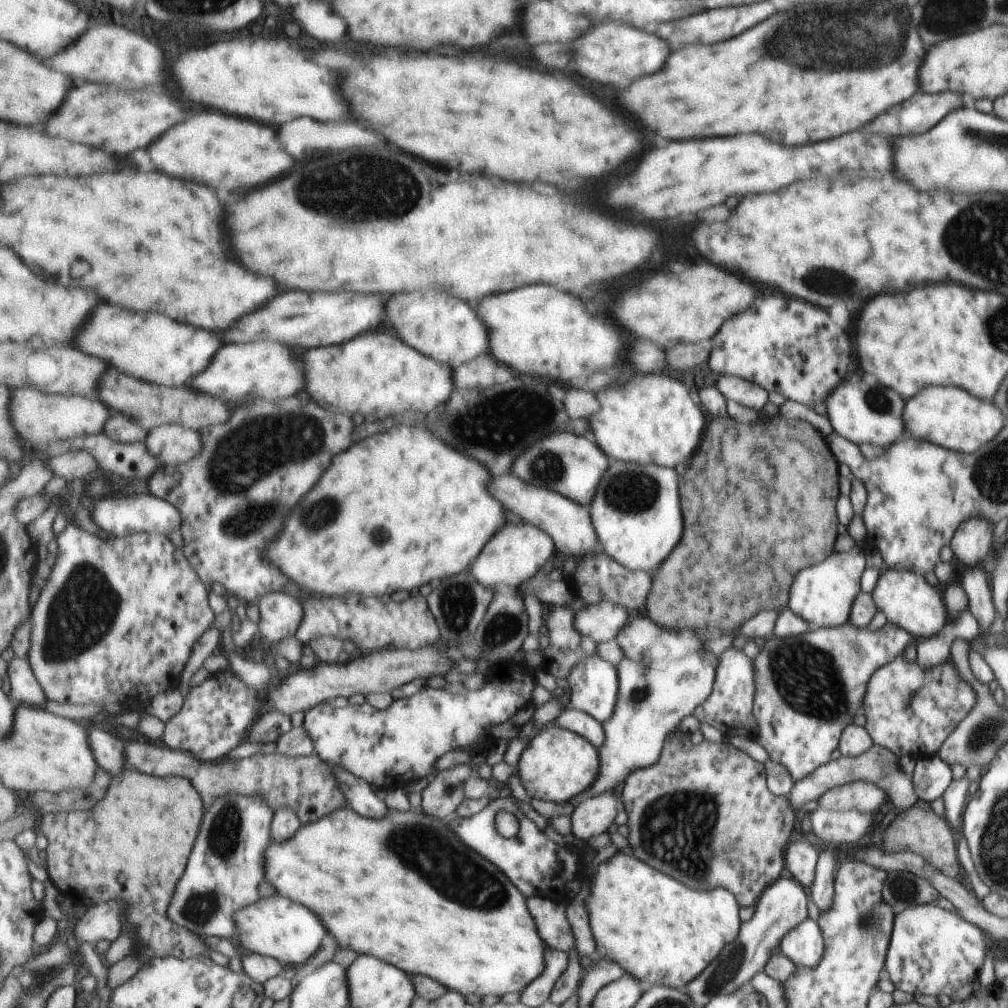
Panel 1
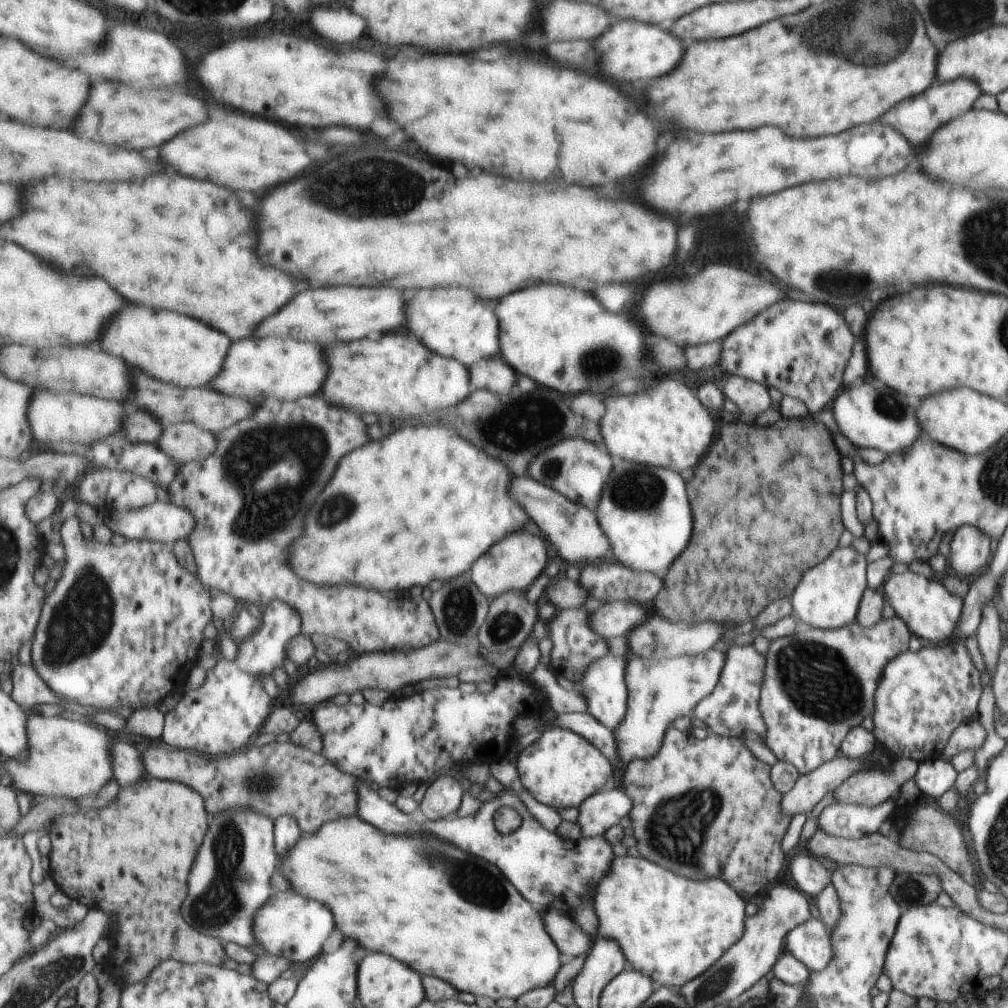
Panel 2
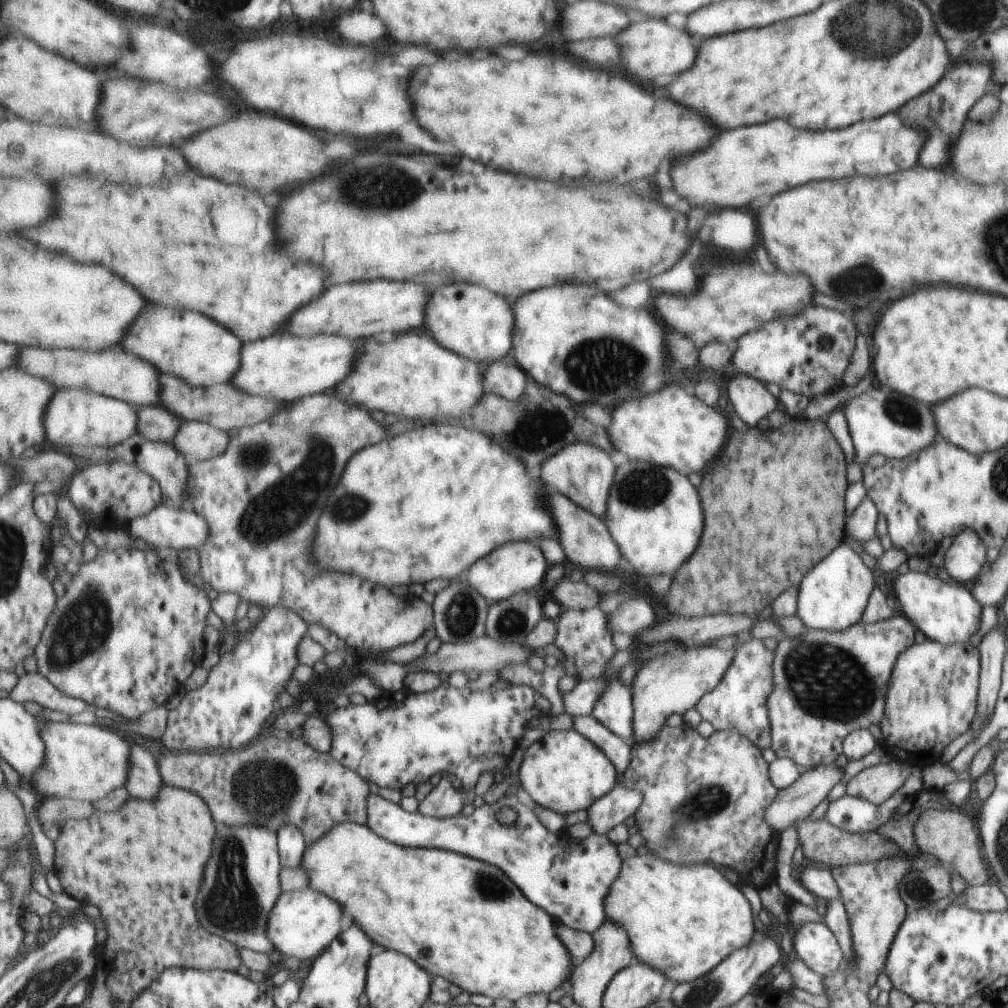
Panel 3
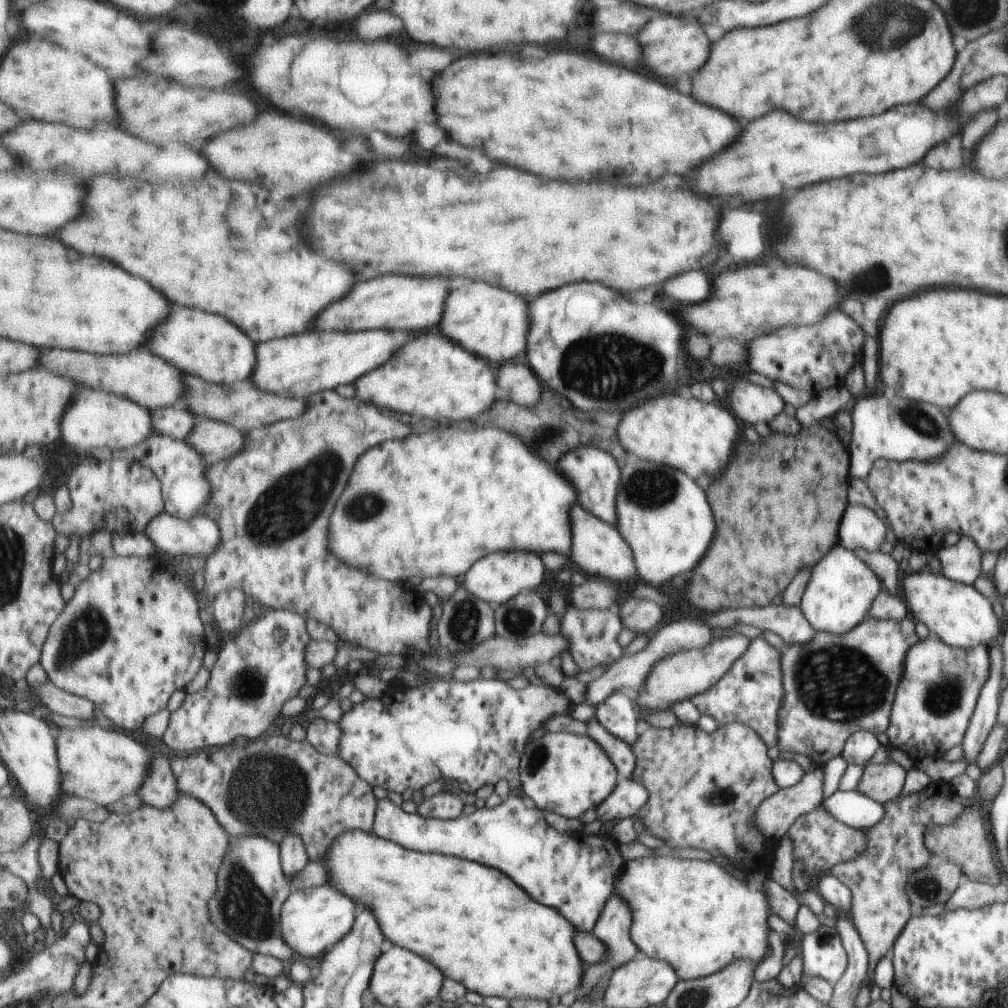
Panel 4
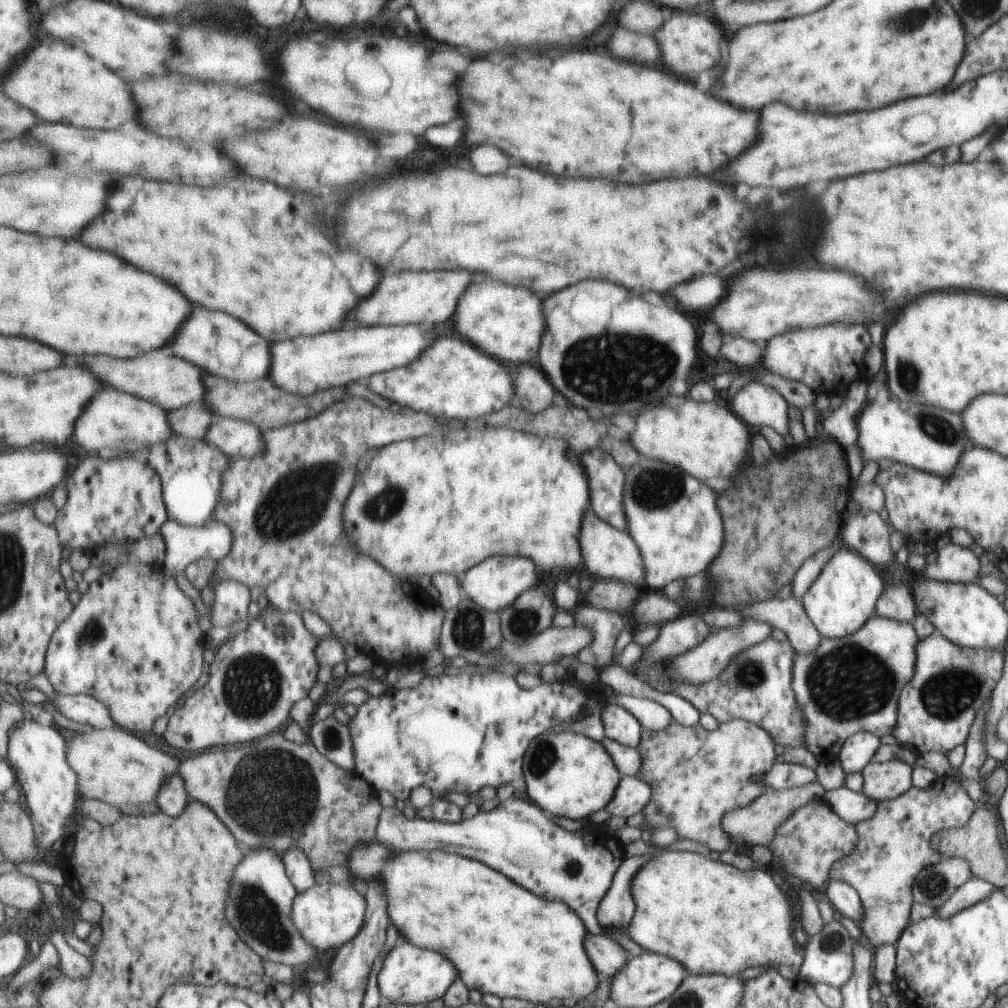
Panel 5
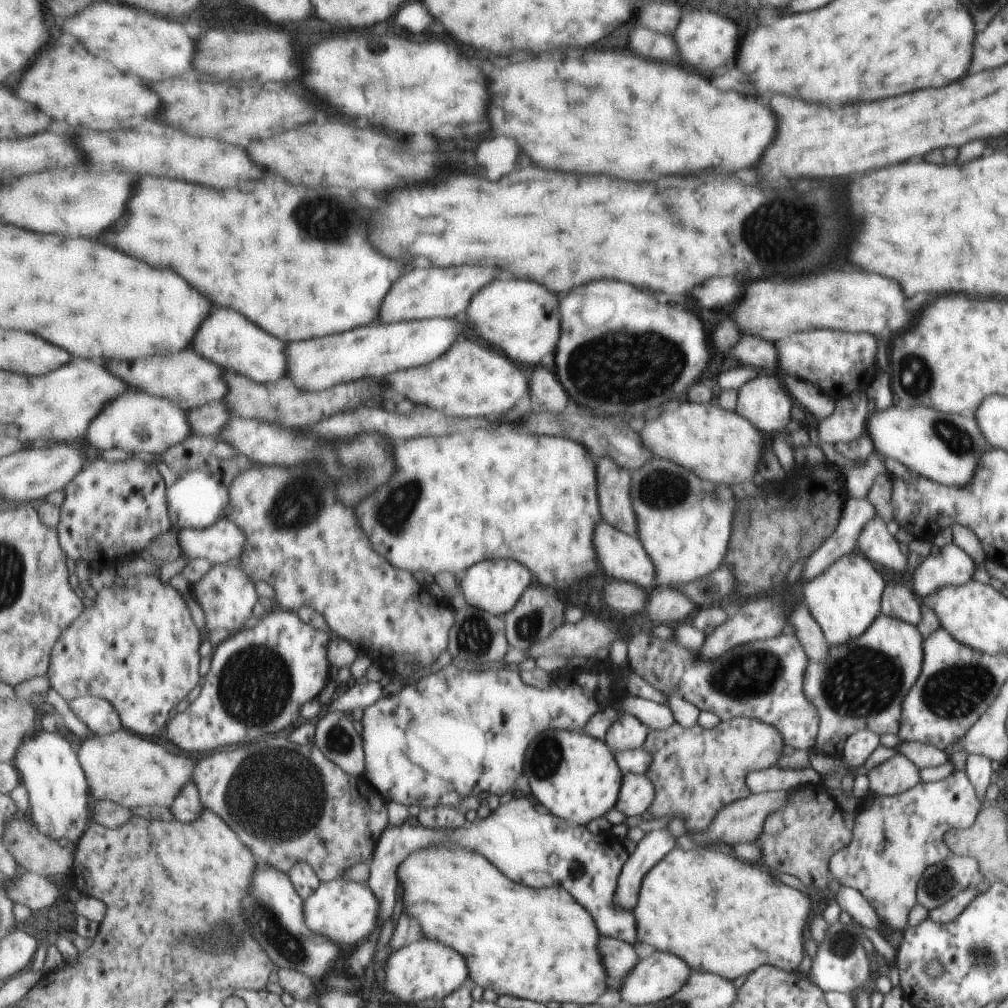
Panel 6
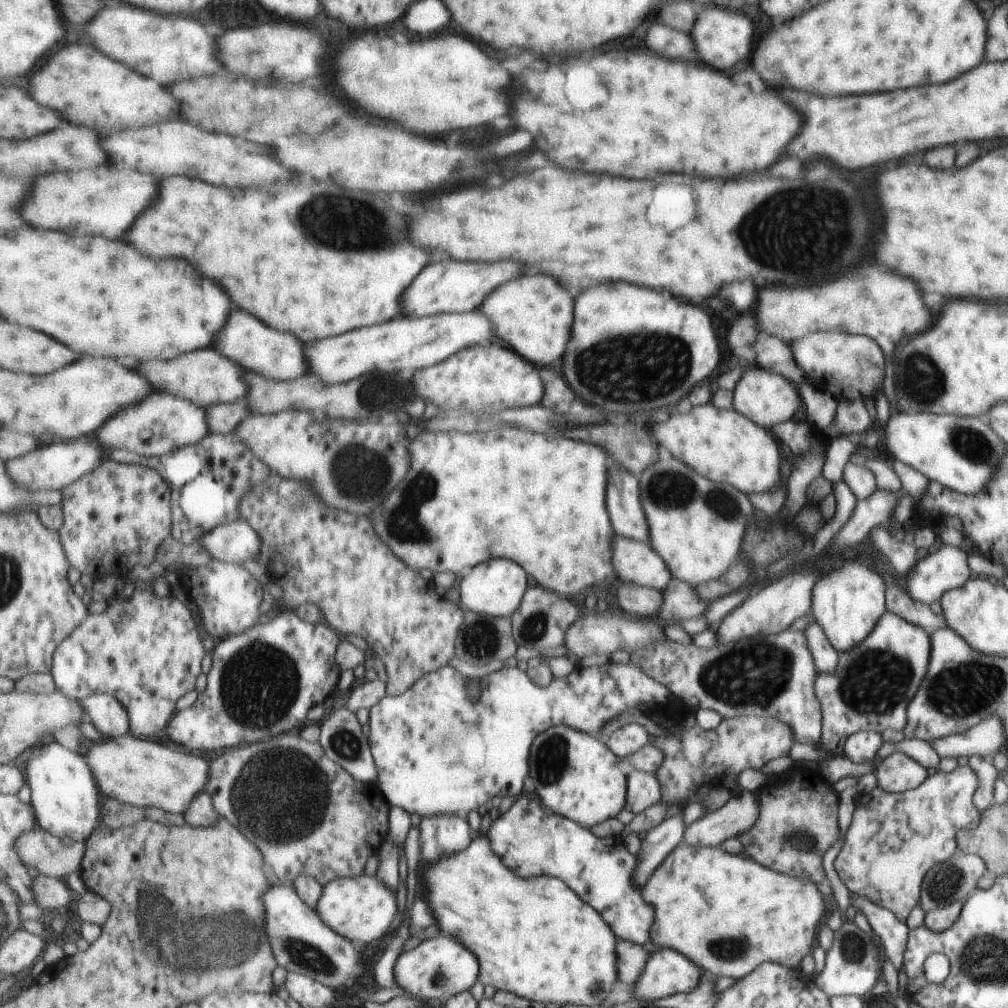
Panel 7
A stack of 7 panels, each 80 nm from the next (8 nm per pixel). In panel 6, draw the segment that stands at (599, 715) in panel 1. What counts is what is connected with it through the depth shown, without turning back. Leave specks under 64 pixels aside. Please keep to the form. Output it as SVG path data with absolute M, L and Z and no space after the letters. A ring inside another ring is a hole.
M619 711L617 720L604 734L604 742L612 751L640 748L647 738L647 729L633 715Z

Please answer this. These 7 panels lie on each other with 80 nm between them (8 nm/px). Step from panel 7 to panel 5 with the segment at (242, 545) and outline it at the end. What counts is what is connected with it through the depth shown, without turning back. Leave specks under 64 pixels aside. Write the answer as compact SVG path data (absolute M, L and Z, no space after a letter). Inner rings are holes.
M211 516L211 518L205 521L205 524L201 526L184 525L176 520L169 519L162 526L159 533L163 535L166 544L163 564L172 577L183 574L183 570L185 570L191 562L195 562L195 560L199 560L199 558L212 558L216 562L225 558L231 550L234 539L229 526L215 518L215 516Z

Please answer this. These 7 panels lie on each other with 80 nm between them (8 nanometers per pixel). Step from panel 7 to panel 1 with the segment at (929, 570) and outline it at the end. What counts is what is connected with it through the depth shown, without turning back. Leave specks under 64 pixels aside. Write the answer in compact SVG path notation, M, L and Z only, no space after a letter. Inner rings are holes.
M971 517L960 522L952 534L952 545L949 547L957 562L957 571L973 567L977 560L989 552L993 525L983 517Z

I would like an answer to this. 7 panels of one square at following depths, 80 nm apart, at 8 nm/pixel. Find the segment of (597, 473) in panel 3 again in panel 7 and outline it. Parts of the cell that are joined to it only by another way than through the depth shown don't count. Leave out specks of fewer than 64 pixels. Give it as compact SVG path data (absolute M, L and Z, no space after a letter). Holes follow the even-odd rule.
M619 465L609 466L609 494L605 494L605 506L609 506L609 522L615 535L647 542L648 524L638 497L637 478Z

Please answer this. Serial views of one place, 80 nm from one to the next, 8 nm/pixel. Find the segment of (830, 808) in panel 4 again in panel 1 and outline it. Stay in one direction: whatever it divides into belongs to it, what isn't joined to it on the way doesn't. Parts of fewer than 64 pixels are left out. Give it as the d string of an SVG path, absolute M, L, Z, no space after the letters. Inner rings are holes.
M817 808L810 812L810 827L813 836L829 844L855 844L867 832L871 824L871 813L855 809L830 811Z

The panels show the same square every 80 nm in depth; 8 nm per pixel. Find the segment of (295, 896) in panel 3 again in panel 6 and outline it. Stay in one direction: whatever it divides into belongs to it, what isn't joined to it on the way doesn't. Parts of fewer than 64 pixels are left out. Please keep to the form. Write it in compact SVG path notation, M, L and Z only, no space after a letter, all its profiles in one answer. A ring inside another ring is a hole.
M345 879L322 881L319 888L304 899L304 914L307 915L307 924L317 934L324 935L331 942L343 946L357 946L367 940L381 928L377 924L380 912L380 898L367 882L352 882Z

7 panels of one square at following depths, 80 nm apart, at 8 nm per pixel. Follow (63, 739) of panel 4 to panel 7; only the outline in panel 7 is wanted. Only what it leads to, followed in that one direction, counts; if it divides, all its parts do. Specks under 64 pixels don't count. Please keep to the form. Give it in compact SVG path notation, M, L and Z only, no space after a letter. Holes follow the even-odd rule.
M129 731L123 736L104 737L96 741L97 744L90 746L85 755L86 761L91 767L92 773L100 787L101 794L109 798L117 798L125 804L133 806L161 806L163 810L169 810L170 813L184 814L194 798L201 792L206 791L209 780L210 766L212 765L211 756L197 756L197 752L190 752L175 745L165 746L153 740L143 740Z

